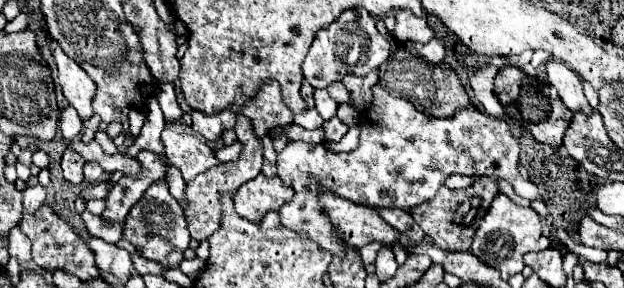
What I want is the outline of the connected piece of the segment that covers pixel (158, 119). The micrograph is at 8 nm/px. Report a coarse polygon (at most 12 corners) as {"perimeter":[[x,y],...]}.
{"perimeter":[[156,95],[148,97],[144,127],[132,145],[140,151],[158,153],[166,121]]}

